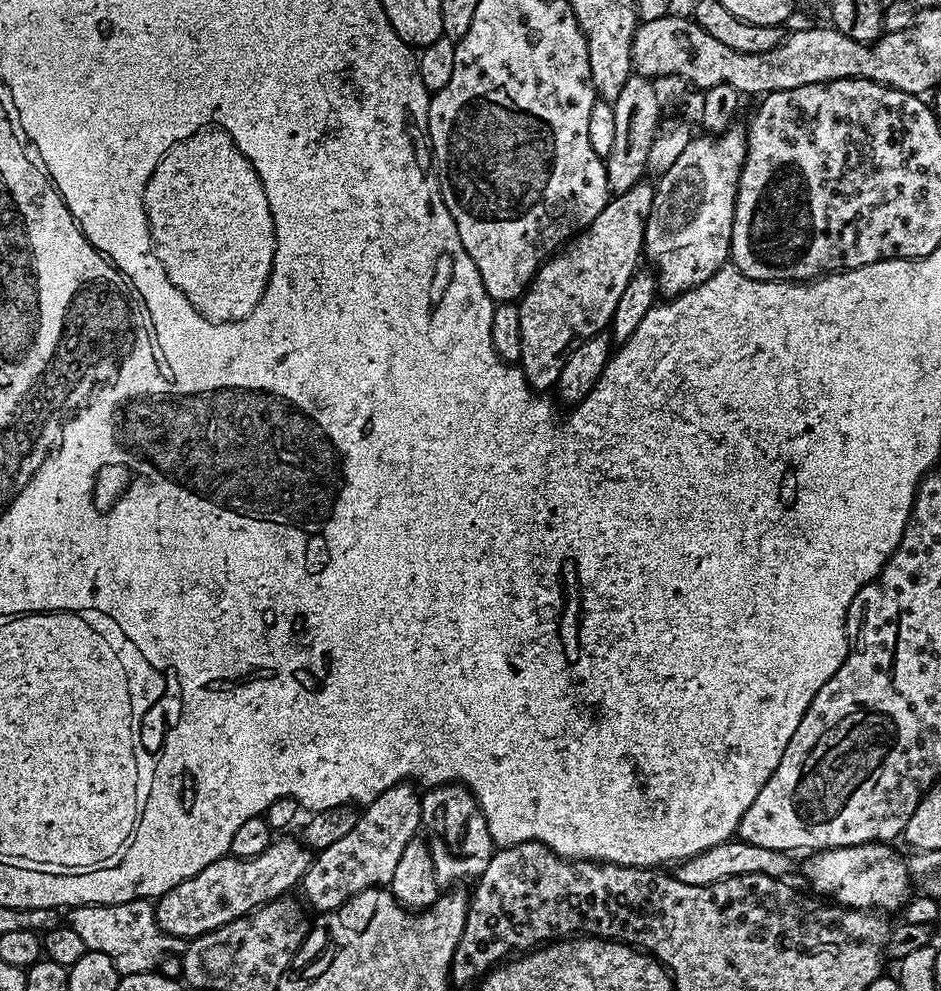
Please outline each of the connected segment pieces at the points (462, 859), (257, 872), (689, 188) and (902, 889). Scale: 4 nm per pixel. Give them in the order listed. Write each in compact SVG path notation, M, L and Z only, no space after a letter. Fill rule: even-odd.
M463 784L429 787L420 797L420 822L434 862L434 878L442 886L459 885L459 880L475 881L490 866L494 851L490 830L474 794Z
M273 839L271 846L254 858L240 860L229 854L218 862L210 862L206 870L198 870L198 874L194 874L194 878L186 878L186 882L178 882L178 886L155 901L158 926L171 936L195 938L212 932L212 924L221 928L231 920L261 908L268 901L291 893L288 891L303 881L314 859L313 850L296 840Z
M733 126L722 133L716 135L700 134L692 139L686 146L686 150L682 150L681 156L674 161L674 166L670 166L670 170L659 173L658 179L655 181L654 202L650 214L644 222L644 250L643 255L649 260L651 267L656 273L656 282L659 291L665 297L681 296L683 292L690 291L694 286L698 286L702 282L706 282L718 269L725 267L729 263L730 253L732 250L732 223L734 222L734 210L736 209L736 195L738 194L738 182L742 174L742 166L744 159L748 153L748 138L743 127Z
M888 842L859 844L845 848L825 848L817 851L813 860L804 864L804 876L812 883L811 891L831 898L846 908L885 910L908 903L908 868ZM821 892L821 893L820 893Z

